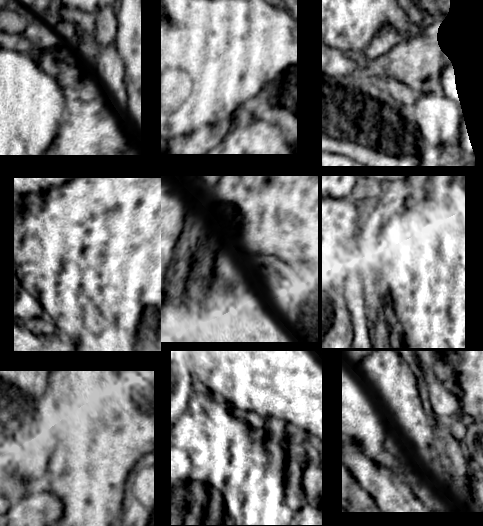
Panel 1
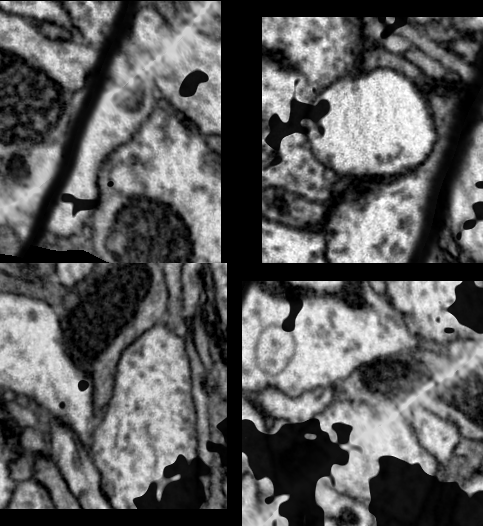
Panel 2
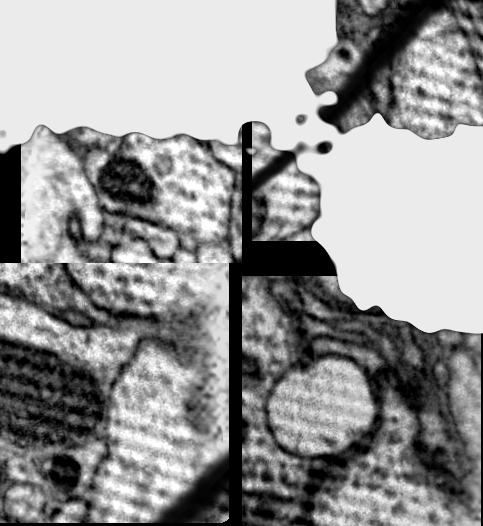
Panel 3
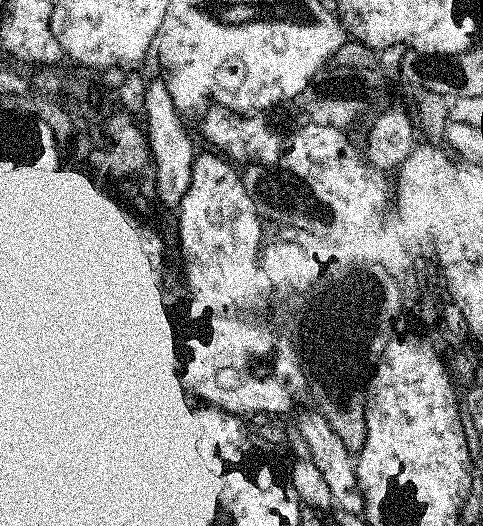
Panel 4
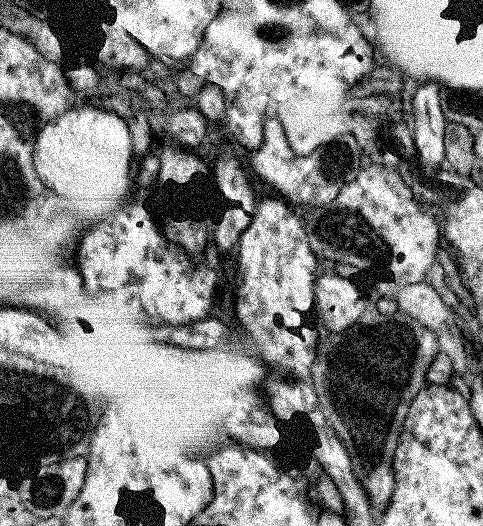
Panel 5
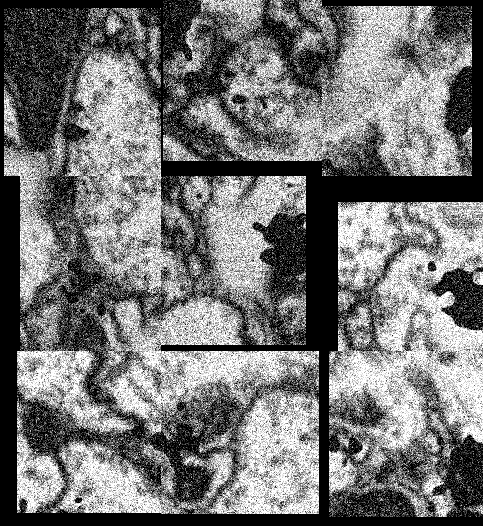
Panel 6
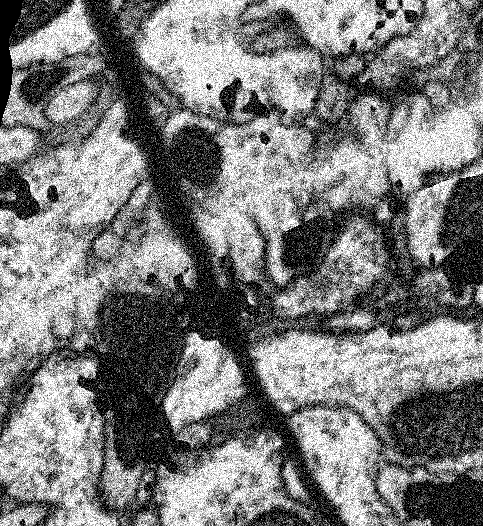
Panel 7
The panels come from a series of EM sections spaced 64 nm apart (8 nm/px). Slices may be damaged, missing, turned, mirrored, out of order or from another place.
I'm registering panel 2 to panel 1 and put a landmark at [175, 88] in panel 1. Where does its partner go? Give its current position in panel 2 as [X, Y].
[277, 349]

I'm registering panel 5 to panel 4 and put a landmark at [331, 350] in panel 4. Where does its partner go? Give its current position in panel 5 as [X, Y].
[362, 394]

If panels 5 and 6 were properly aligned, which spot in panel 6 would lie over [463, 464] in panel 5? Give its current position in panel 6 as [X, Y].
[135, 123]

